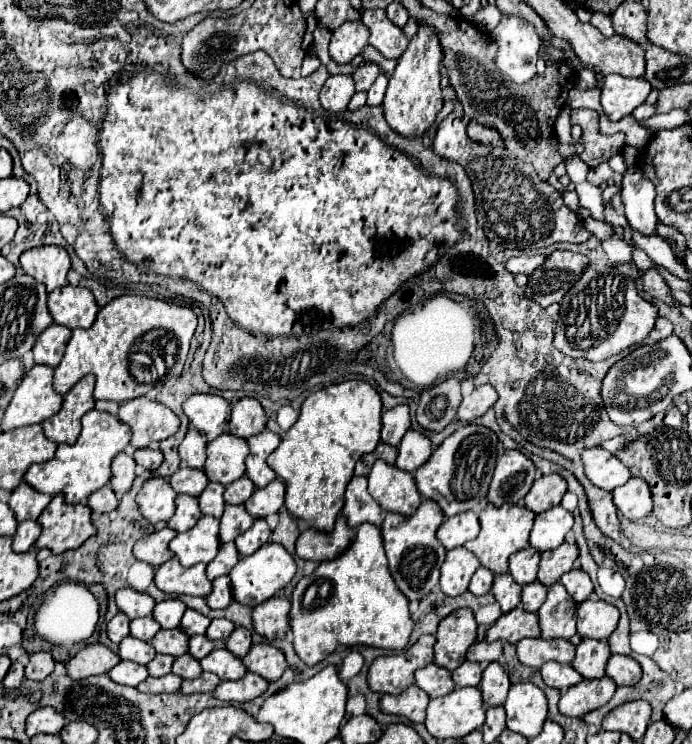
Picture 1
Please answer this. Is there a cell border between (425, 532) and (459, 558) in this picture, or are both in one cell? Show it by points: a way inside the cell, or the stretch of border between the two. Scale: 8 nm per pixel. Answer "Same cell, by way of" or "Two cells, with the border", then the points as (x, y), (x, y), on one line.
Two cells, with the border (438, 588), (440, 582), (440, 569), (443, 565), (443, 562), (445, 561), (448, 551)

